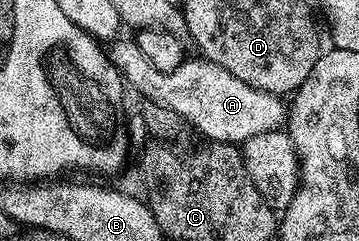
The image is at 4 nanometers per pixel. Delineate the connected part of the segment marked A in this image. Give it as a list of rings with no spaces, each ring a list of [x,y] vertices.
[[[117,38],[110,47],[110,58],[120,71],[120,78],[141,95],[141,100],[174,109],[177,117],[183,122],[185,119],[194,130],[201,131],[205,140],[243,145],[258,133],[278,131],[285,126],[286,103],[281,96],[254,89],[246,85],[246,81],[238,81],[234,73],[222,69],[222,65],[203,57],[185,58],[184,63],[173,71],[157,69],[146,53],[138,49],[135,38],[124,38]]]

